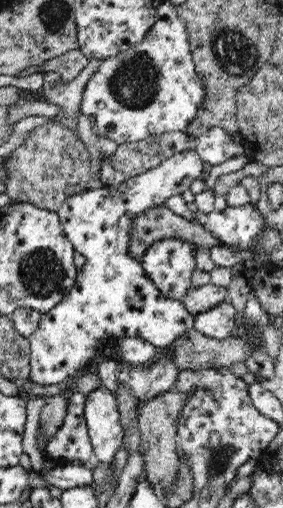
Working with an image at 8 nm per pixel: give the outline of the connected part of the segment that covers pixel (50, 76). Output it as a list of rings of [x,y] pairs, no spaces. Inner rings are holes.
[[[90,59],[87,67],[71,83],[62,86],[59,84],[57,90],[52,89],[52,84],[58,79],[58,73],[53,71],[43,73],[42,87],[38,96],[44,98],[45,101],[59,105],[63,112],[60,122],[75,131],[77,131],[77,110],[83,97],[84,87],[99,69],[101,62],[100,59]]]

